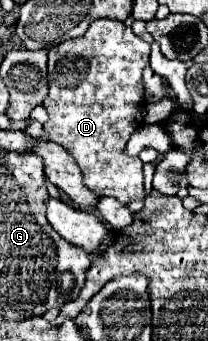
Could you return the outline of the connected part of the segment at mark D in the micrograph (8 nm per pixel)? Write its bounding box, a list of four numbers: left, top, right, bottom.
[42,20,150,204]

